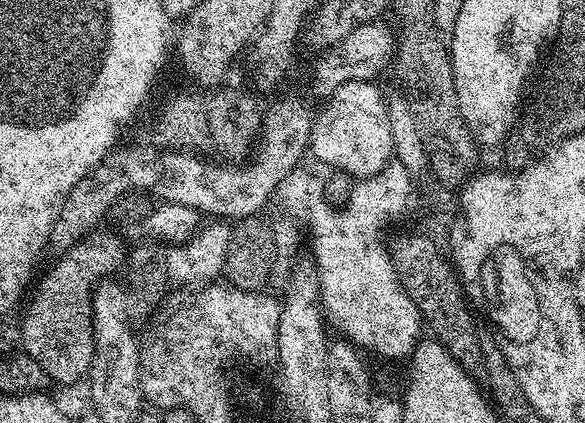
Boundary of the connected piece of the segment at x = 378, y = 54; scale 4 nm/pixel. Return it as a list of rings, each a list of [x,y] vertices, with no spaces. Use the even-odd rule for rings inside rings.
[[[384,19],[367,21],[350,35],[346,35],[338,43],[329,45],[327,49],[319,54],[320,58],[312,65],[312,93],[319,99],[326,99],[342,83],[351,81],[371,81],[378,77],[378,73],[383,69],[384,64],[393,60],[396,51],[396,30],[391,24],[388,25]]]

